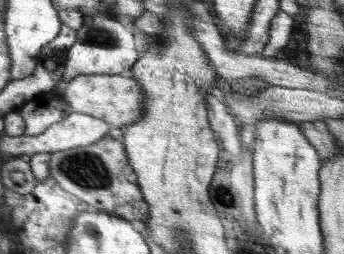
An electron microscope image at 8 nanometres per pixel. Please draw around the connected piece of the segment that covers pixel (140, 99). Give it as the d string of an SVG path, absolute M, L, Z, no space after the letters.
M81 74L65 87L64 99L75 113L100 118L116 128L124 128L139 120L144 110L144 95L135 79L128 74Z

